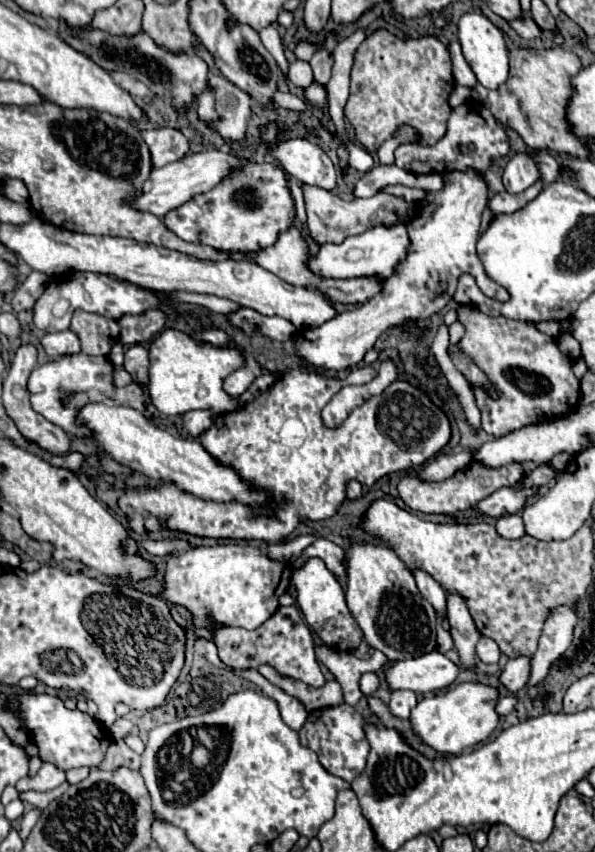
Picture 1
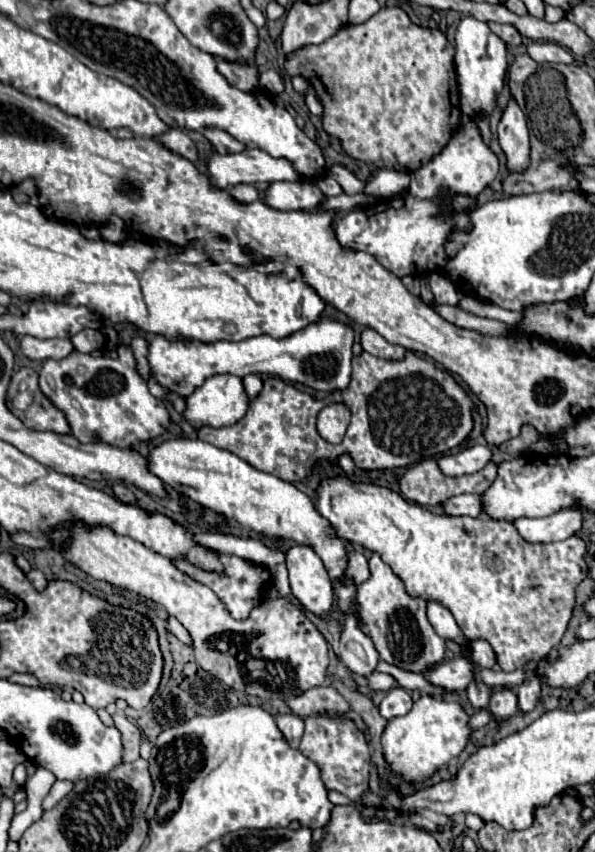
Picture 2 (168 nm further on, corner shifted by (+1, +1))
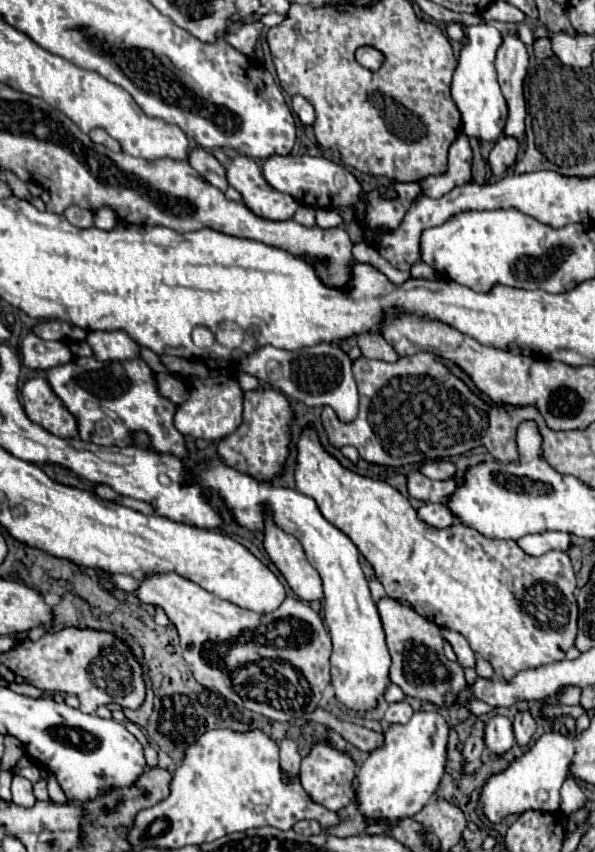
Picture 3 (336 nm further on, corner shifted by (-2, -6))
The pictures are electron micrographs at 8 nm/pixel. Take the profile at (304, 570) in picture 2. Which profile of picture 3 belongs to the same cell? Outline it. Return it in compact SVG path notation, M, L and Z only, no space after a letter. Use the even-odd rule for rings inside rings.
M266 518L264 548L300 600L312 602L324 598L320 574L306 560L300 542L294 536L282 532L278 526L274 526L270 518Z

